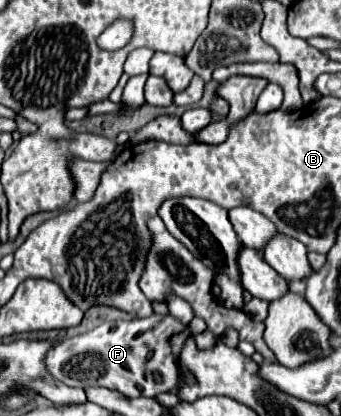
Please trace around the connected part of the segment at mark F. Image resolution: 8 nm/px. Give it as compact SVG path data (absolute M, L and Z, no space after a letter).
M153 315L145 319L109 321L101 323L93 331L63 339L53 345L45 355L45 371L71 387L107 387L127 397L155 397L171 391L177 385L177 361L185 337L189 337L187 325L173 315Z

